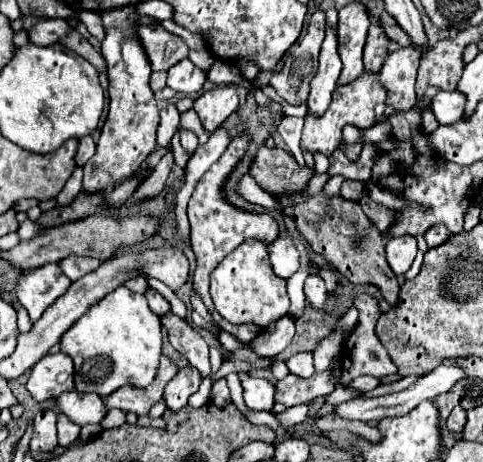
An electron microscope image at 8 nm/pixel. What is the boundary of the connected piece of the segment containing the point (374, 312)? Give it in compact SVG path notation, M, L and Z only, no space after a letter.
M359 293L355 297L355 307L359 311L359 321L353 329L353 333L347 337L345 345L343 345L343 351L341 351L341 367L343 367L343 379L341 379L341 385L347 385L351 379L359 377L359 375L373 375L373 377L383 377L383 375L391 375L391 373L397 373L397 367L395 363L391 361L391 357L387 355L387 349L381 345L377 333L375 333L375 325L377 325L377 319L381 317L381 307L379 307L379 301L373 297L373 295L367 295L367 293Z

